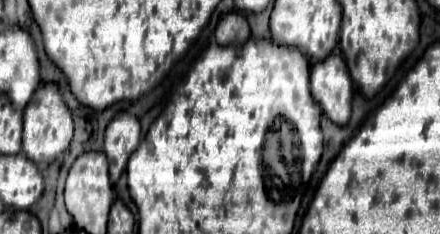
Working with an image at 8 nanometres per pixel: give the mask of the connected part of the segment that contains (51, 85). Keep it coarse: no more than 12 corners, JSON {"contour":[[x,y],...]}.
{"contour":[[42,82],[24,108],[22,152],[50,164],[74,122],[56,82]]}

